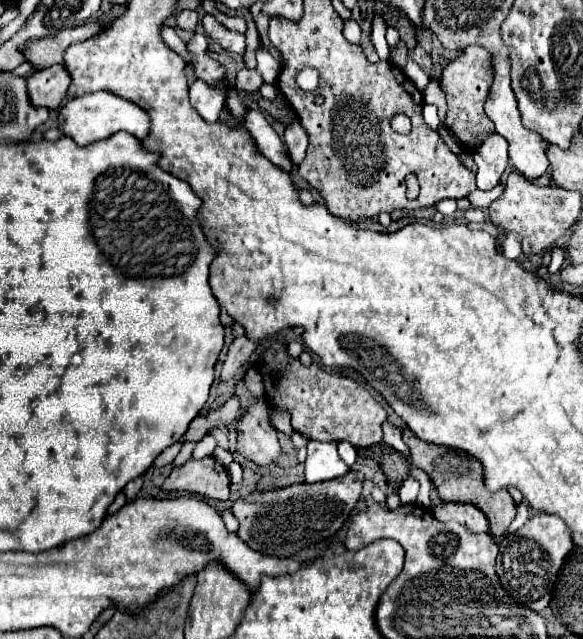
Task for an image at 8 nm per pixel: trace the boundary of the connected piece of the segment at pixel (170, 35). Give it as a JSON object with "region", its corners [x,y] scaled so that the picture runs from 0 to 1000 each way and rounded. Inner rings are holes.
{"region":[[[281,41],[281,44],[278,44],[278,59],[281,59],[281,66],[285,66],[295,78],[302,78],[302,81],[312,88],[312,72],[319,72],[319,66],[312,66],[312,63],[305,59],[305,53],[302,53],[292,41]]]}

